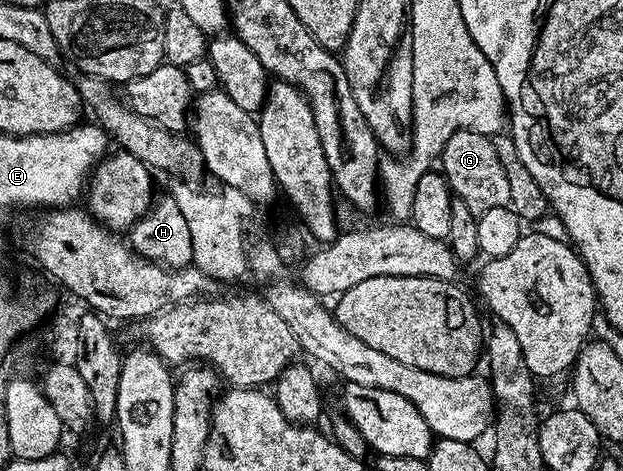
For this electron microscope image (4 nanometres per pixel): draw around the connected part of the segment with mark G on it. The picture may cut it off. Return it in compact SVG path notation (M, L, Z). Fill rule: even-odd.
M472 130L454 132L442 151L440 171L450 184L451 192L459 196L477 217L510 203L508 178L504 174L504 166L500 166L500 158L496 158L496 146L491 137Z

